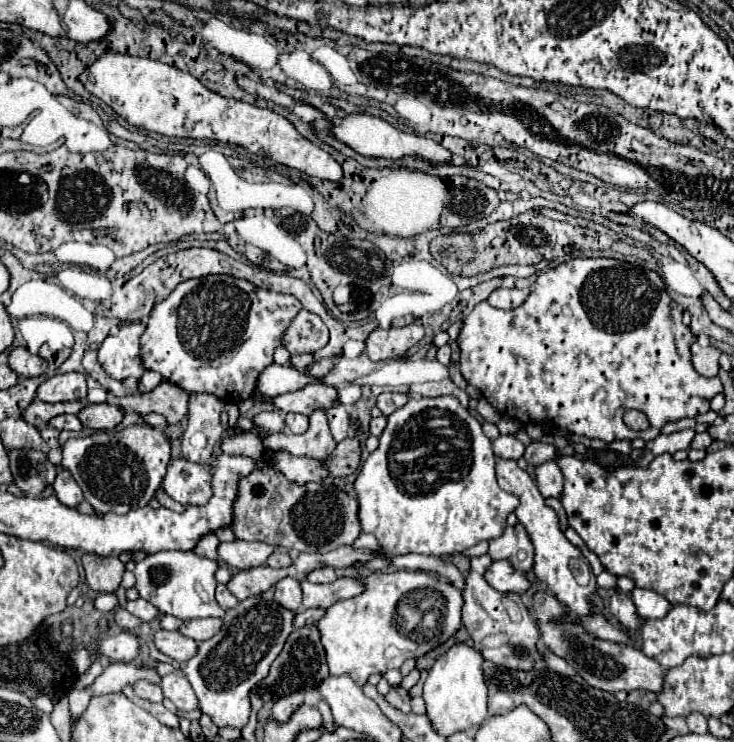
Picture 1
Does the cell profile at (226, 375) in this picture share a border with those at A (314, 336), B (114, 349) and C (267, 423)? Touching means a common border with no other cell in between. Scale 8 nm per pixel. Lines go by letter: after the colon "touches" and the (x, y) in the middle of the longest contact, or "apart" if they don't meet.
A: touches (289, 324)
B: touches (139, 349)
C: apart

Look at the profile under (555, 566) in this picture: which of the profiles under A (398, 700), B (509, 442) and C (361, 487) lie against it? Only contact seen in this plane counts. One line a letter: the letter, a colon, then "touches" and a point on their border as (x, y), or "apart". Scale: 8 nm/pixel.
A: apart
B: touches (507, 458)
C: touches (503, 488)

